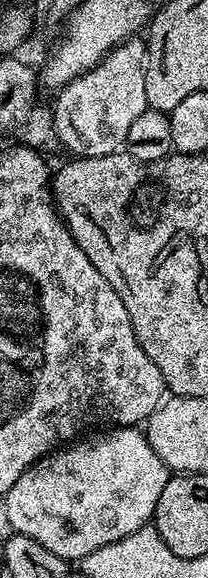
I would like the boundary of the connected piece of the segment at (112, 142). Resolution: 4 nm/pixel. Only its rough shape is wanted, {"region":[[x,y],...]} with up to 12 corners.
{"region":[[145,38],[125,39],[52,103],[59,144],[104,157],[144,97]]}

